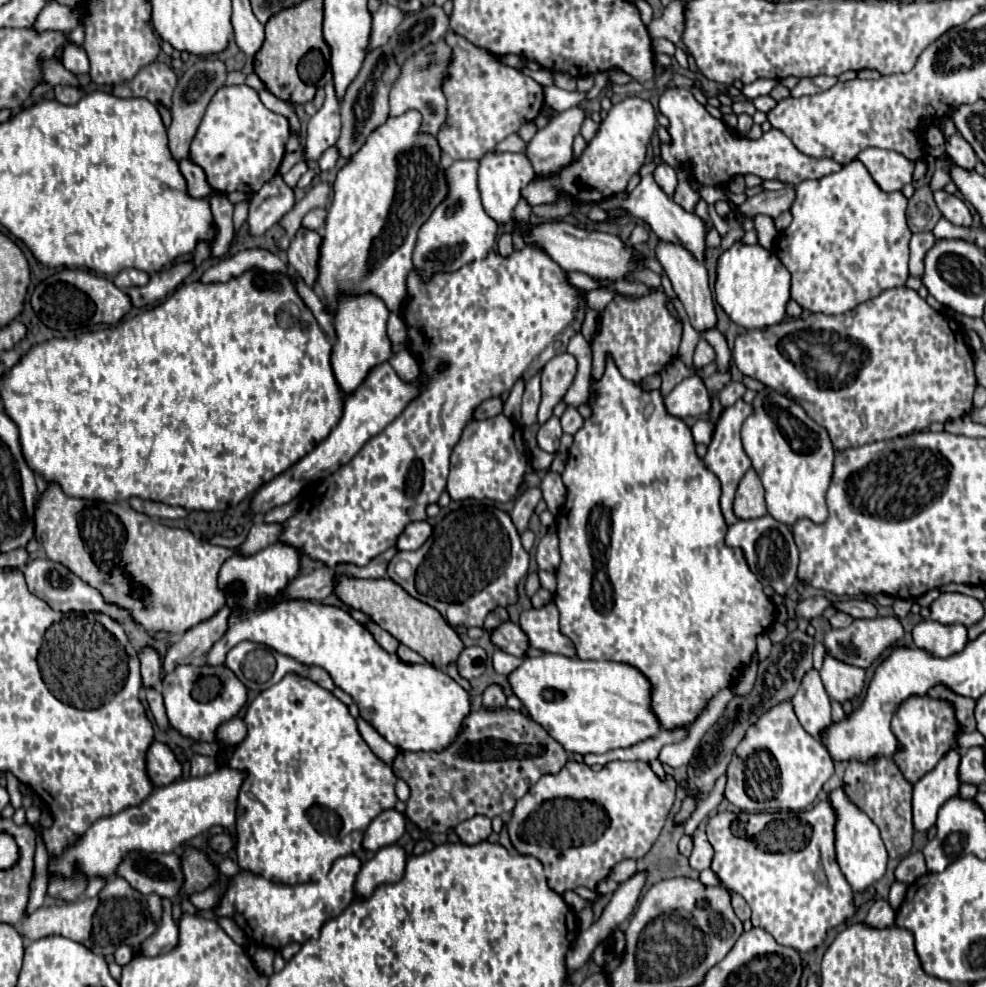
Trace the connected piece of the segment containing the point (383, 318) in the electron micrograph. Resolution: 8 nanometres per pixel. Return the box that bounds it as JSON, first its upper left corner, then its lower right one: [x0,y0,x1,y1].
[332,293,392,395]

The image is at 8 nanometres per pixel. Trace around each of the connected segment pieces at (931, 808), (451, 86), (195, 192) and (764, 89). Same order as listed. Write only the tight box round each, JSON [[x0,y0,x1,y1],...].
[[914,749,960,831],[438,33,544,161],[180,159,212,199],[742,78,777,100]]

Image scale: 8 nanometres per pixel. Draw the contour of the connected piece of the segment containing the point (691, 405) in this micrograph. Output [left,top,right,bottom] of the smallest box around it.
[664,375,710,417]

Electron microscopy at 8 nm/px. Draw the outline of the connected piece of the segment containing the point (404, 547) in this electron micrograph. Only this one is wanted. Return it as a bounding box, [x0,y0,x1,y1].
[396,521,432,551]

